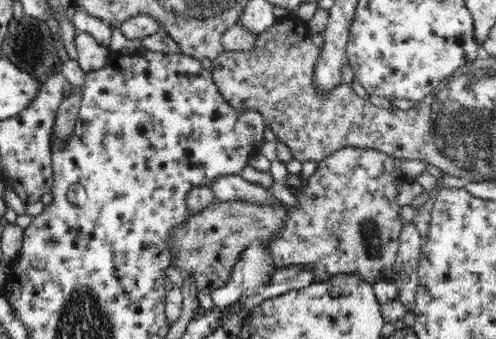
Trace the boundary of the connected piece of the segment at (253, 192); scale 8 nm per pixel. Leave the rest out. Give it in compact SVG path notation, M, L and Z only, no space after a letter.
M226 174L226 176L218 176L210 188L214 196L218 200L226 201L230 199L250 199L250 201L265 201L267 198L266 190L259 183L248 182L238 174Z

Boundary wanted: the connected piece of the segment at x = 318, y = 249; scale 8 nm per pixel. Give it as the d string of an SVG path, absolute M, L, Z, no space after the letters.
M346 147L317 163L316 171L303 186L305 189L296 196L298 208L289 208L289 222L268 244L274 268L308 266L313 270L315 283L326 282L340 273L358 275L372 286L392 280L400 234L405 224L396 198L402 184L410 180L402 173L400 159L374 149Z

